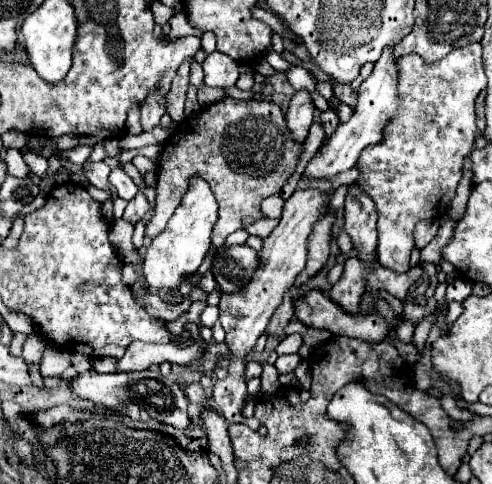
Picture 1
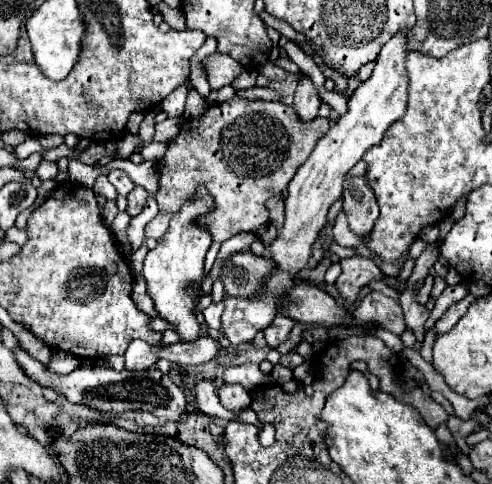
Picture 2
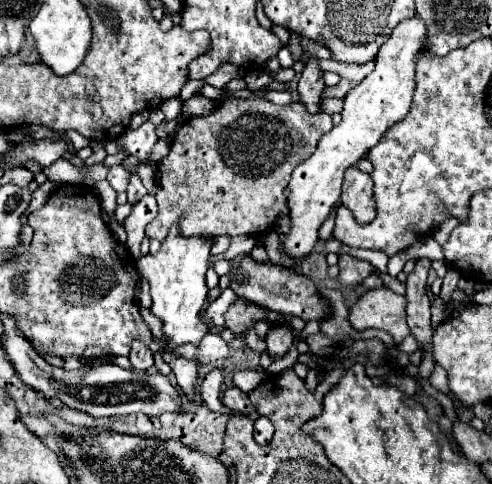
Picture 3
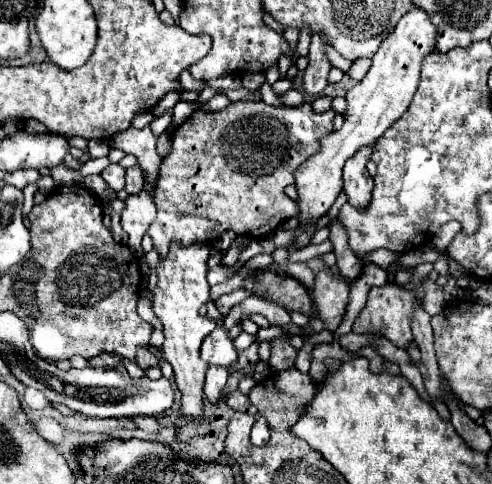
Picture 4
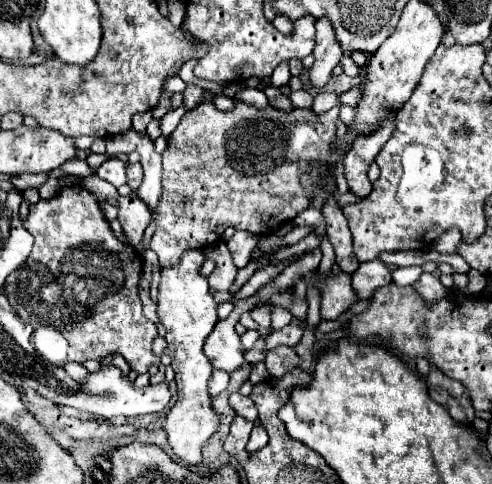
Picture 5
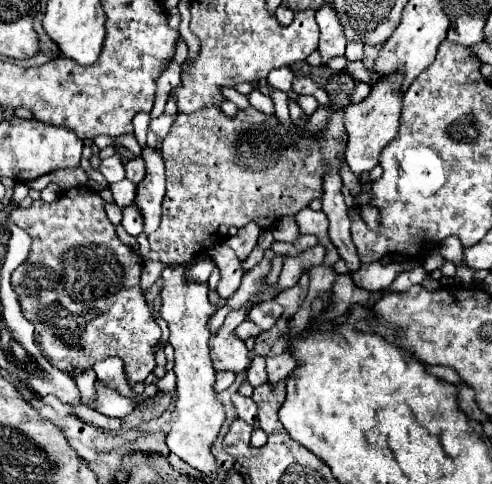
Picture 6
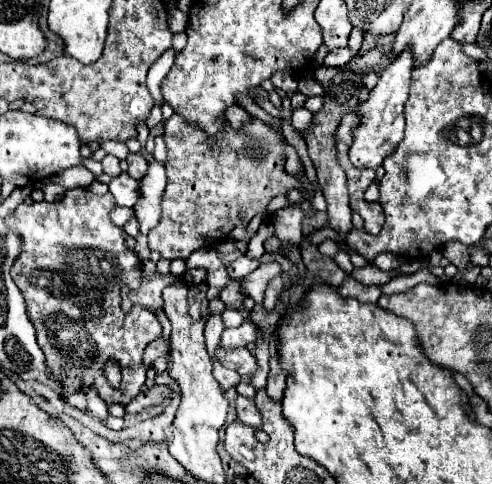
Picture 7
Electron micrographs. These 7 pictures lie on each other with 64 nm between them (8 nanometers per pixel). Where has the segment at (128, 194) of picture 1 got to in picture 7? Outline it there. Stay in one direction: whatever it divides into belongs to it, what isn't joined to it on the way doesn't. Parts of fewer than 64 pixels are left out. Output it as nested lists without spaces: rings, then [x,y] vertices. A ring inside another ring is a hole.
[[[106,154],[104,160],[102,160],[102,168],[104,168],[106,174],[110,174],[114,178],[114,176],[120,174],[120,160],[116,156],[112,156],[112,154]]]

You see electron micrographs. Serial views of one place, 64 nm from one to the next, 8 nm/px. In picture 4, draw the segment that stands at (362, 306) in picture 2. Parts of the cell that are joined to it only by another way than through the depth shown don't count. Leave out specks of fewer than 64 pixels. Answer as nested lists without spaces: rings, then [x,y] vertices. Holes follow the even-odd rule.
[[[384,284],[380,288],[372,288],[368,294],[368,302],[354,320],[352,332],[356,334],[382,334],[398,348],[406,350],[406,346],[412,344],[412,312],[416,306],[416,296],[410,290],[404,290],[398,284]]]

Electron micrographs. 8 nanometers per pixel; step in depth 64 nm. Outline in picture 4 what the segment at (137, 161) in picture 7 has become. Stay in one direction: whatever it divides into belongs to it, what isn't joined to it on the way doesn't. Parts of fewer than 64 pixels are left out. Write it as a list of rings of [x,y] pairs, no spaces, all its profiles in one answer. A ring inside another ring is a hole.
[[[132,166],[126,170],[126,192],[128,194],[138,194],[144,188],[144,174],[140,172],[140,166]]]

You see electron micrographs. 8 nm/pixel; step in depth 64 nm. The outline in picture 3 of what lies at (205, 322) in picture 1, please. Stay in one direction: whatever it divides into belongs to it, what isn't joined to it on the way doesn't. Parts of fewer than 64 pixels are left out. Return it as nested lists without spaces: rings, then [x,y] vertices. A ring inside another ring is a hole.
[[[226,288],[214,302],[208,304],[206,308],[206,316],[212,320],[214,326],[224,326],[224,314],[228,312],[228,308],[232,306],[232,302],[236,302],[238,296],[232,288]]]

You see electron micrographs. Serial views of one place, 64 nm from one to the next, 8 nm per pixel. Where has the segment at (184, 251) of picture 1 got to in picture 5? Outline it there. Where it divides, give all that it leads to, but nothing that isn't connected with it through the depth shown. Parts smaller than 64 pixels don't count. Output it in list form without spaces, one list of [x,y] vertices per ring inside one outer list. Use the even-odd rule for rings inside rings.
[[[202,250],[186,252],[180,264],[172,268],[162,268],[162,280],[158,288],[158,318],[166,326],[166,342],[170,348],[172,368],[176,372],[178,386],[178,400],[166,416],[168,444],[180,460],[194,466],[204,466],[202,448],[220,426],[220,414],[212,408],[212,398],[208,392],[208,382],[214,368],[204,356],[204,340],[218,322],[218,304],[208,292],[208,280],[198,274],[202,262]]]

